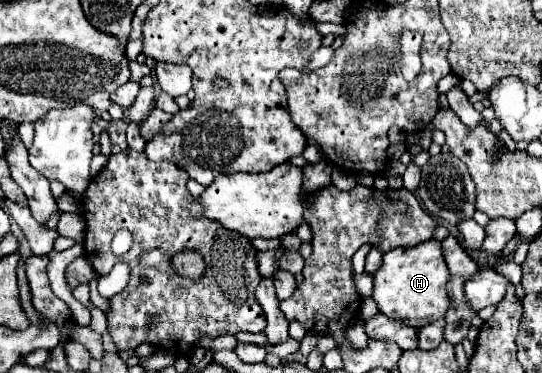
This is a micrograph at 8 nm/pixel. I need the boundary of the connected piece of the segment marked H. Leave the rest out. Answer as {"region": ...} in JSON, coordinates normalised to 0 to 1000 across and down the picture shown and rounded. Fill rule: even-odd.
{"region":[[[786,643],[756,670],[716,670],[708,676],[708,702],[697,729],[690,729],[690,810],[697,831],[727,858],[738,858],[753,874],[775,879],[801,858],[819,853],[830,799],[823,783],[823,756],[830,751],[830,729],[823,724],[823,702],[815,686],[815,665],[808,643]]]}

